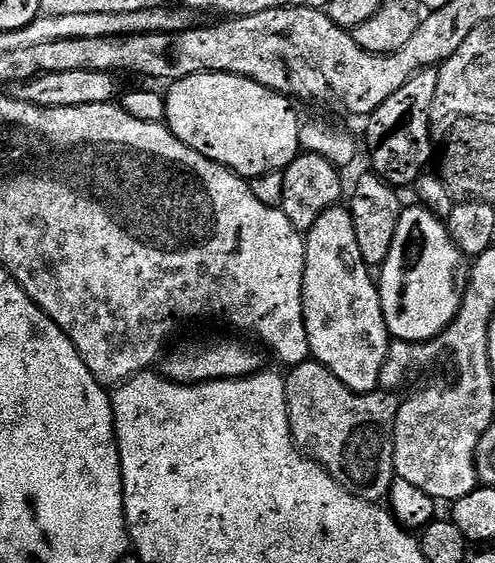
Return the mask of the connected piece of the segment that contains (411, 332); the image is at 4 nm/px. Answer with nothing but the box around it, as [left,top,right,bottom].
[379,206,465,344]

